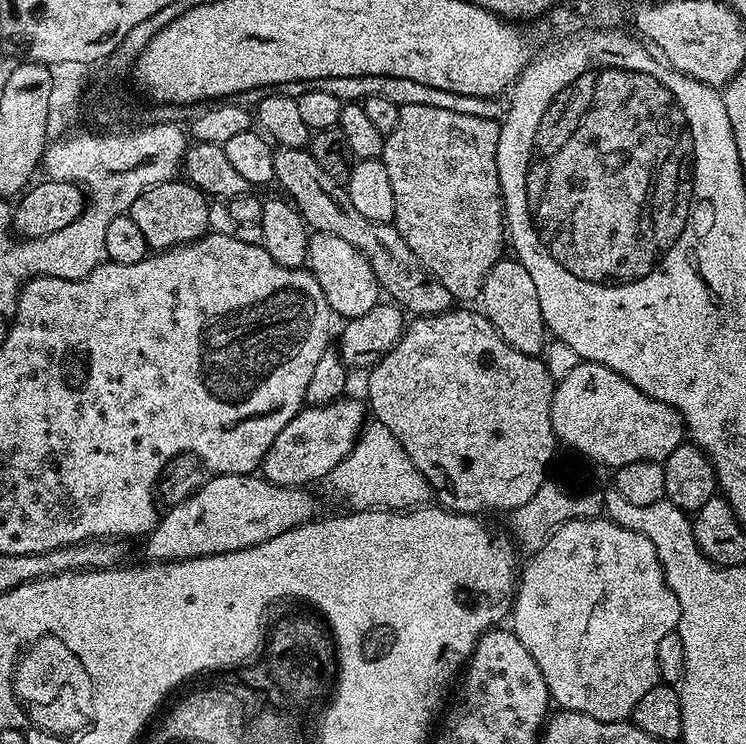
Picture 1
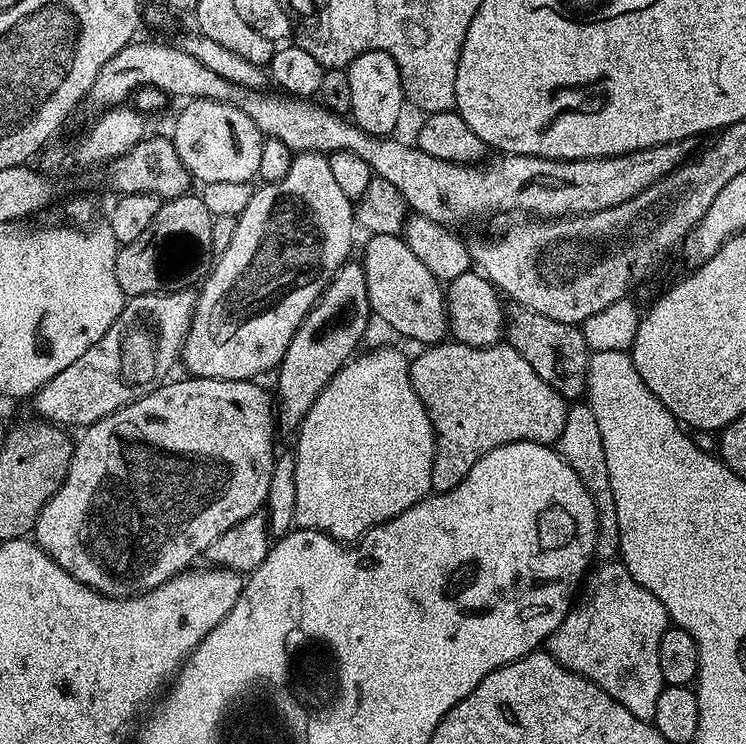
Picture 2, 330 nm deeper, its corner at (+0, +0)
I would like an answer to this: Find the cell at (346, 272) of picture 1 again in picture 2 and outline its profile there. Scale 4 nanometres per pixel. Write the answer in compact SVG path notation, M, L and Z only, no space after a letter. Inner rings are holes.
M390 234L369 235L368 245L364 248L362 265L366 276L366 290L369 294L371 315L382 323L389 324L400 336L413 336L421 340L421 345L431 346L439 344L449 335L448 309L446 307L446 292L434 274L422 264L421 259L410 250L410 246L400 236Z

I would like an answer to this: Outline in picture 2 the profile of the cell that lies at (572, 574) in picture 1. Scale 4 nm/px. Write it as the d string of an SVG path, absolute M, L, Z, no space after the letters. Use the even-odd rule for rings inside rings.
M600 562L587 573L578 599L569 608L566 618L550 634L546 641L546 650L563 668L574 674L582 674L594 686L606 690L614 702L622 702L634 718L642 718L651 722L654 710L658 710L658 694L666 687L662 678L662 666L658 666L658 642L662 642L662 634L670 626L666 606L646 586L642 586L630 574L630 570L622 562Z

